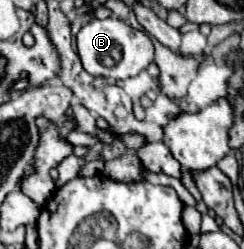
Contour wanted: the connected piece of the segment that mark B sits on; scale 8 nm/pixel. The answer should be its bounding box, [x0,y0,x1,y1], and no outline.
[76,18,154,80]

